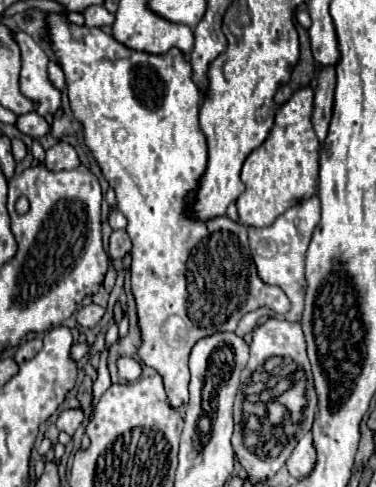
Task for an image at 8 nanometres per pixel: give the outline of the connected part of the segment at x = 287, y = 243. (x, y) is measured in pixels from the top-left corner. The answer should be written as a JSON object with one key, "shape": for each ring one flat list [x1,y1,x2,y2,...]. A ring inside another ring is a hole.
{"shape":[[314,195,286,209,270,227,264,227,264,229,248,227,250,249,252,249,252,259,256,263,256,269,258,269,258,277,268,285,280,287,292,303,290,311,282,315,286,321,300,321,304,313,304,293,306,293,304,253,308,249,308,241,318,221,320,221,320,199]]}

